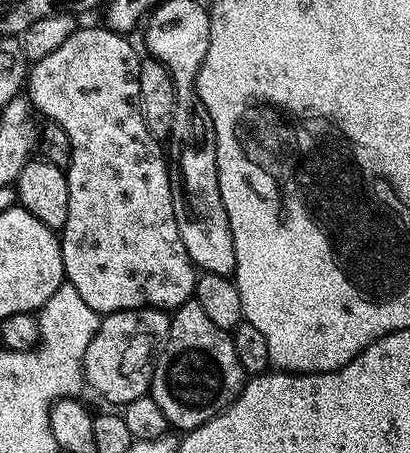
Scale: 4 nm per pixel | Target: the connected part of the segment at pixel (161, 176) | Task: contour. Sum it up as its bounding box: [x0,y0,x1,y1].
[27,26,198,314]

